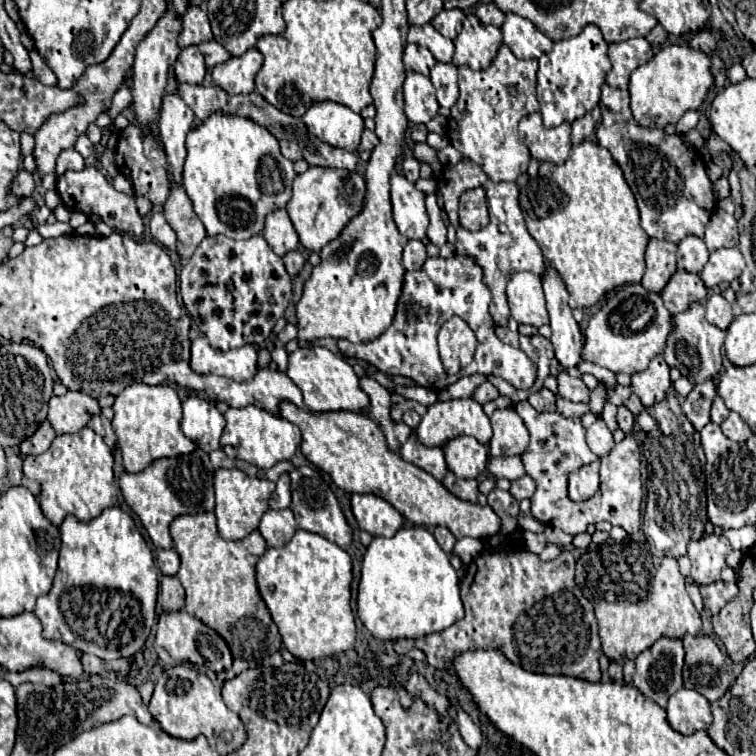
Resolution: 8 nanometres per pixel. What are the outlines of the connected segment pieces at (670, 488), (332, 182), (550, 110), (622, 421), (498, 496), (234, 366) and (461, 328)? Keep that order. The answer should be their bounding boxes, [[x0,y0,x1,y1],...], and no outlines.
[[642,394,706,556],[286,166,366,252],[538,24,610,128],[618,406,634,434],[488,488,520,534],[190,336,258,382],[438,316,476,374]]

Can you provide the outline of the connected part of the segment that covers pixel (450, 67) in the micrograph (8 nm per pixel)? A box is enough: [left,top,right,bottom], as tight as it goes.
[430,62,458,108]

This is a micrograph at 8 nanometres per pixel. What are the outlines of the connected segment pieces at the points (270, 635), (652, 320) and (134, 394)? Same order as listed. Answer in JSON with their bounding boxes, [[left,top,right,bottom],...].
[[170,512,282,662],[582,284,672,372],[112,382,196,472]]

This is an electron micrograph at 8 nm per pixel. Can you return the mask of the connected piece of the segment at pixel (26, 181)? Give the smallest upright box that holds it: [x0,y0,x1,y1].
[10,170,34,196]

